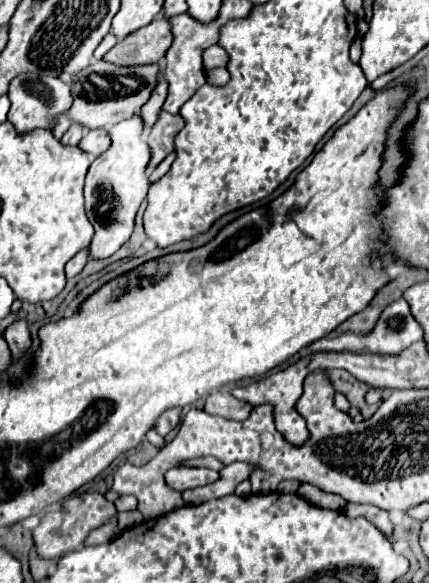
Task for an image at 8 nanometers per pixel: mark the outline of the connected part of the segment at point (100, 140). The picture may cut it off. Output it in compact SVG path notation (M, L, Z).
M100 128L100 130L90 130L84 140L80 140L78 144L84 152L88 152L90 156L100 156L108 146L110 146L110 136L108 130Z

